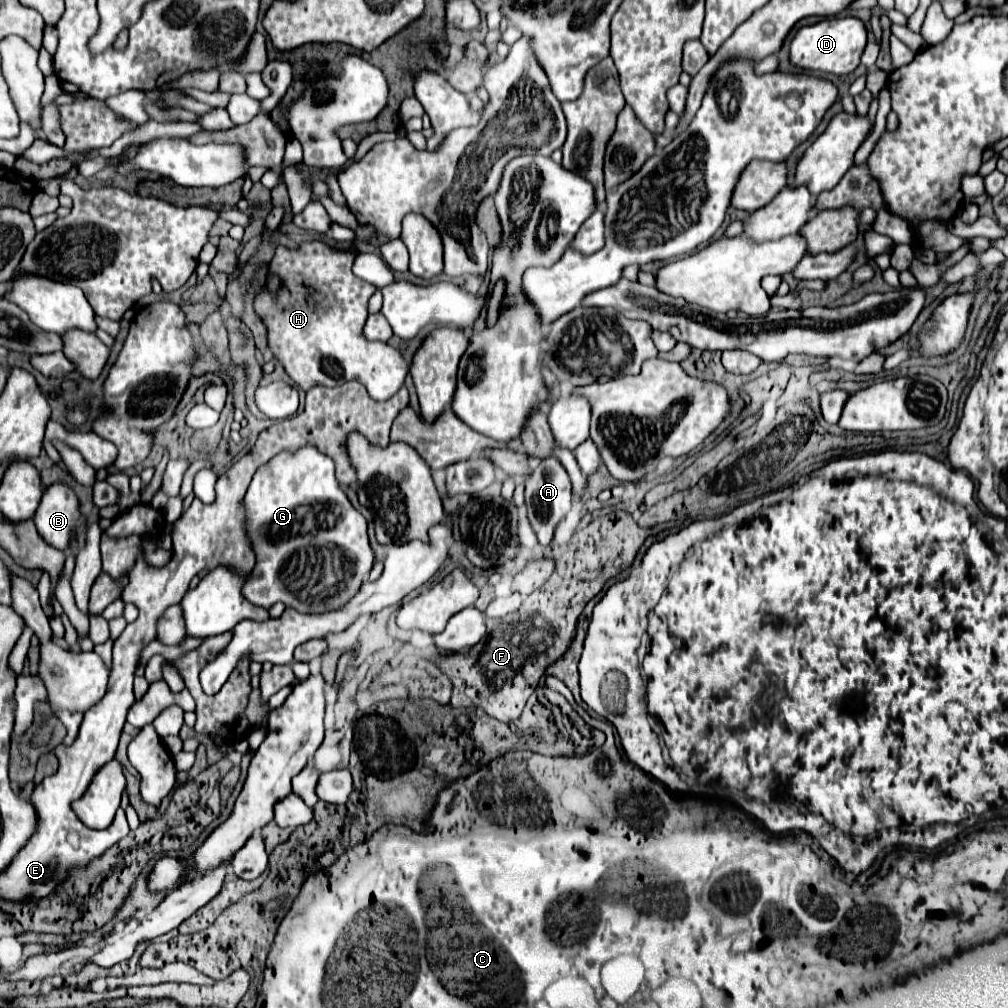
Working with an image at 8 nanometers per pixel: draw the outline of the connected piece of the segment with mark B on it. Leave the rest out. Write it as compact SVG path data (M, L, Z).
M62 483L50 485L44 491L44 499L34 515L34 523L40 537L60 551L66 551L72 539L78 539L88 525L74 491Z

